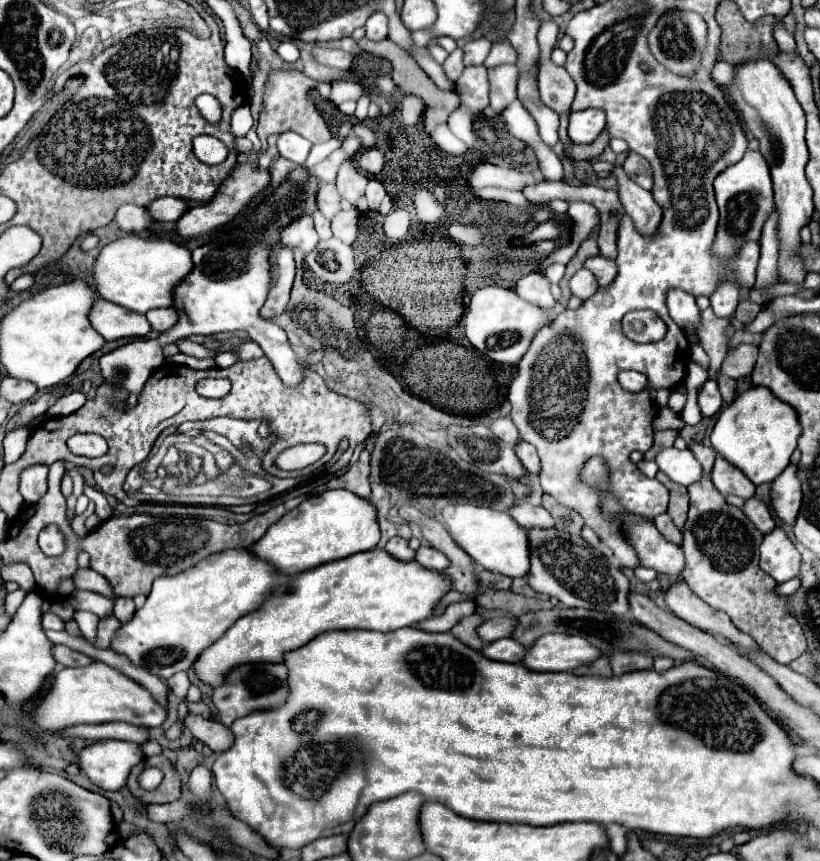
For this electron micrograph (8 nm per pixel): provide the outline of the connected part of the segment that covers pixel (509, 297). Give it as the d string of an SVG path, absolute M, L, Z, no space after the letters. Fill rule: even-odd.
M483 287L473 293L470 298L469 311L464 315L463 326L467 339L487 357L491 357L497 363L515 365L529 349L535 333L547 325L543 311L535 307L533 303L527 303L511 289L503 287Z

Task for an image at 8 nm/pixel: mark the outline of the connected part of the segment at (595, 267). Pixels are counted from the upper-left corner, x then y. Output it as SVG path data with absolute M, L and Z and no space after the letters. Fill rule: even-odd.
M601 255L589 257L583 267L591 269L591 273L597 277L597 281L599 281L601 287L607 287L617 277L617 265L615 265L615 261L603 259Z

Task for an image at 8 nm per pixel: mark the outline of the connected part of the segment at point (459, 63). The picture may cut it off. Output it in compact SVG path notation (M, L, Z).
M455 49L449 57L447 57L447 61L443 63L443 69L445 69L445 73L447 73L447 77L449 79L453 79L453 81L457 81L457 77L463 73L463 51L461 49Z

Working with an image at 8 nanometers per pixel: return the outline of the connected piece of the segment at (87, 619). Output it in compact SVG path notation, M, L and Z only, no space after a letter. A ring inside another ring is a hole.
M75 611L75 621L79 623L79 629L83 631L83 637L93 641L95 635L97 635L97 623L99 623L99 617L91 611Z

